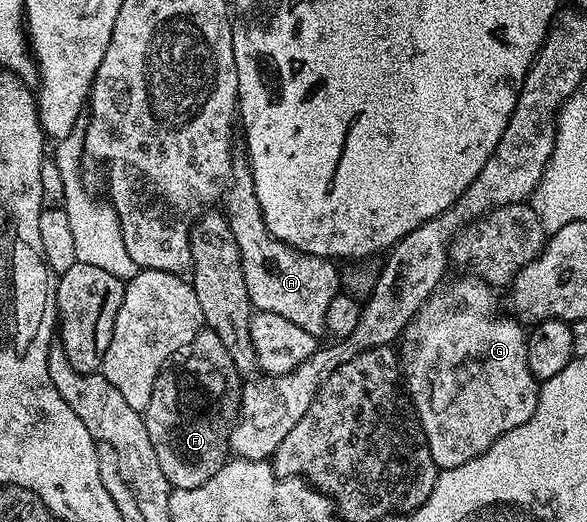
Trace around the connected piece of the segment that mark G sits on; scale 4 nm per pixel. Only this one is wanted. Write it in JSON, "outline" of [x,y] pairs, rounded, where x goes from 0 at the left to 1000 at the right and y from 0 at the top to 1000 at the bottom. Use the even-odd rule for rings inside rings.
{"outline":[[[801,527],[784,534],[790,536],[777,536],[772,544],[758,542],[748,556],[738,559],[733,573],[712,594],[709,607],[688,626],[688,640],[678,653],[678,680],[685,699],[685,720],[692,730],[692,749],[709,780],[709,791],[719,808],[719,824],[726,831],[726,847],[733,854],[733,870],[744,898],[750,900],[787,893],[801,885],[801,877],[814,877],[814,870],[830,862],[850,835],[889,816],[889,808],[903,803],[920,768],[920,736],[899,705],[899,636],[894,623],[877,603],[857,605],[852,600],[852,582],[845,577],[847,554],[830,544],[826,536],[813,536],[809,529]]]}

